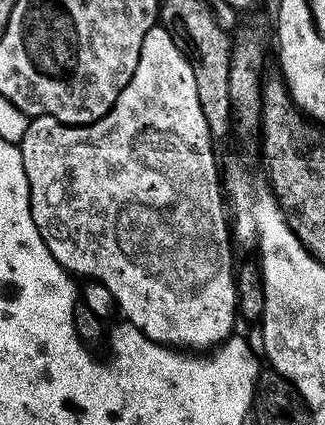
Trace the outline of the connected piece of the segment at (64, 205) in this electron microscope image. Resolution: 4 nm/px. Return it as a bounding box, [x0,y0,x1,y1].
[19,23,239,351]

